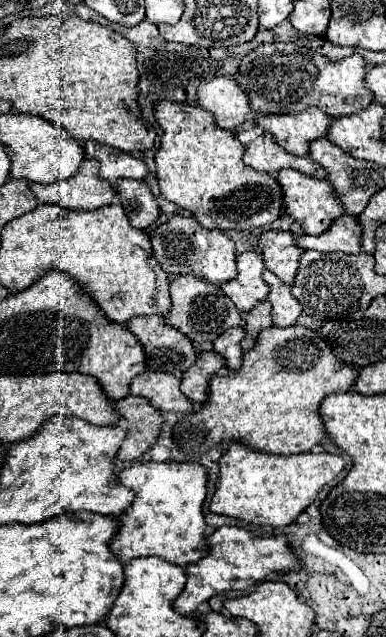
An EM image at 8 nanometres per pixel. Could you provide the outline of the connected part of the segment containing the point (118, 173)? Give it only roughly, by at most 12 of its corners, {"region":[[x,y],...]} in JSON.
{"region":[[83,145],[85,157],[99,161],[101,177],[143,179],[147,167],[141,159],[99,145]]}

